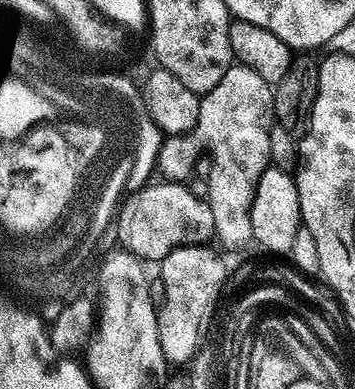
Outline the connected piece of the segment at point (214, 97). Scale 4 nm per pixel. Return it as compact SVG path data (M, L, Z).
M234 64L214 89L201 97L199 116L191 131L169 135L158 154L159 174L165 181L188 179L199 154L220 152L212 166L216 174L232 174L236 186L248 190L248 178L260 178L269 163L269 132L272 127L273 89L248 66Z

